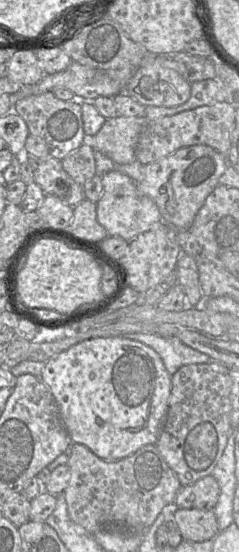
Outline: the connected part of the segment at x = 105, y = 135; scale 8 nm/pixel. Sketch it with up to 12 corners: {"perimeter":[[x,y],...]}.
{"perimeter":[[144,117],[106,119],[89,143],[118,164],[135,161]]}

